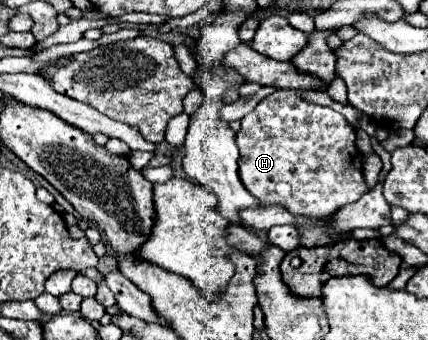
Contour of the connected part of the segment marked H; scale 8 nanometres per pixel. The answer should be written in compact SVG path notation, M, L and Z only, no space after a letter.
M277 90L257 104L253 112L249 112L241 120L241 130L237 132L237 144L241 150L239 158L239 178L249 192L259 198L259 204L281 204L295 216L305 216L311 220L309 226L293 224L299 230L299 246L315 248L339 242L345 232L333 232L327 226L327 220L341 210L345 204L359 200L367 194L369 186L365 184L361 154L355 144L355 128L335 110L307 102L293 90Z

